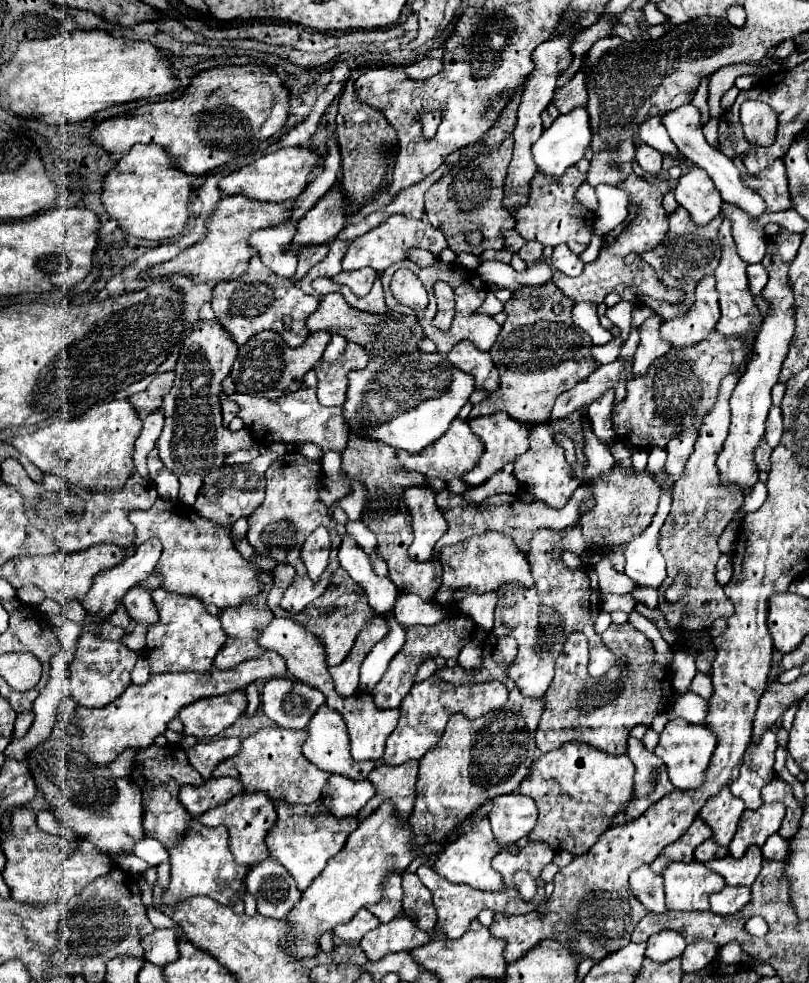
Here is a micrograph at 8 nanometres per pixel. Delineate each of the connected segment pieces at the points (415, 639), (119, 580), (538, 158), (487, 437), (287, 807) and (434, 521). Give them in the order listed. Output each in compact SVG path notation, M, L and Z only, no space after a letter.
M415 625L415 627L409 627L407 629L407 641L405 645L401 647L401 651L391 659L391 665L387 667L385 671L385 677L379 681L379 685L373 689L373 701L377 705L377 709L397 709L399 703L403 701L403 697L409 693L409 689L413 687L415 683L415 675L417 675L417 669L421 667L421 663L425 659L435 659L435 657L457 657L459 655L459 649L461 649L461 641L467 641L467 639L461 639L459 631L457 631L457 639L449 639L449 641L441 641L441 631L439 631L439 625L437 627L421 627L421 625Z
M145 541L133 549L133 553L117 567L95 577L93 587L89 589L83 605L89 613L101 611L101 615L109 615L115 611L117 603L123 599L129 587L147 579L161 555L161 541Z
M573 109L567 115L559 115L549 129L543 131L539 141L533 145L533 161L537 163L537 173L545 177L561 177L567 167L575 165L585 149L589 147L591 131L589 131L589 113L587 109Z
M495 413L495 415L489 415L489 417L471 419L471 421L469 421L469 427L471 427L471 431L473 431L475 435L479 435L479 439L481 439L483 445L485 445L485 451L483 451L479 463L477 463L471 471L463 473L463 477L461 477L469 487L485 483L495 471L503 469L505 463L513 461L517 455L521 455L521 453L525 453L525 451L529 449L529 441L527 441L527 437L529 437L529 427L525 427L525 425L517 423L517 421L513 421L507 413Z
M322 799L311 804L291 805L284 801L275 803L277 823L267 833L267 847L275 855L277 861L295 877L299 891L305 891L313 879L325 869L327 861L337 855L347 837L357 829L357 819L335 819L323 803Z
M409 487L403 493L403 501L413 519L415 545L409 547L409 557L415 561L429 561L435 543L447 531L443 513L435 505L435 493L427 487Z

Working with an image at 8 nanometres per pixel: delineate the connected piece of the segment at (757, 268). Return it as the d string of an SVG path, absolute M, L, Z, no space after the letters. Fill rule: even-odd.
M753 263L747 267L747 277L749 277L749 289L751 293L757 297L761 295L761 291L765 289L767 281L769 281L769 275L767 275L767 269L763 267L763 263Z

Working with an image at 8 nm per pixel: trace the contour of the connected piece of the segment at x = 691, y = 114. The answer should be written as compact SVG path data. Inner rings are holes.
M683 105L683 107L675 109L675 111L665 113L665 115L663 115L663 125L667 127L667 131L669 131L673 143L675 143L677 149L679 149L679 153L685 155L685 157L689 157L697 167L701 167L701 169L707 171L707 175L711 177L711 181L713 181L715 187L719 189L719 193L721 193L721 197L723 197L725 203L731 203L731 205L739 207L741 211L745 211L745 213L751 215L753 219L759 219L761 215L767 213L763 197L757 195L757 193L753 193L753 189L749 189L749 187L743 183L741 173L739 173L737 165L733 163L733 159L727 157L727 155L723 155L721 151L713 149L713 147L705 141L703 131L701 131L701 113L699 113L697 107L693 107L693 105Z

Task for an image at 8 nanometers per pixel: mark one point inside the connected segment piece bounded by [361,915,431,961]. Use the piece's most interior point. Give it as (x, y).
(400, 935)

